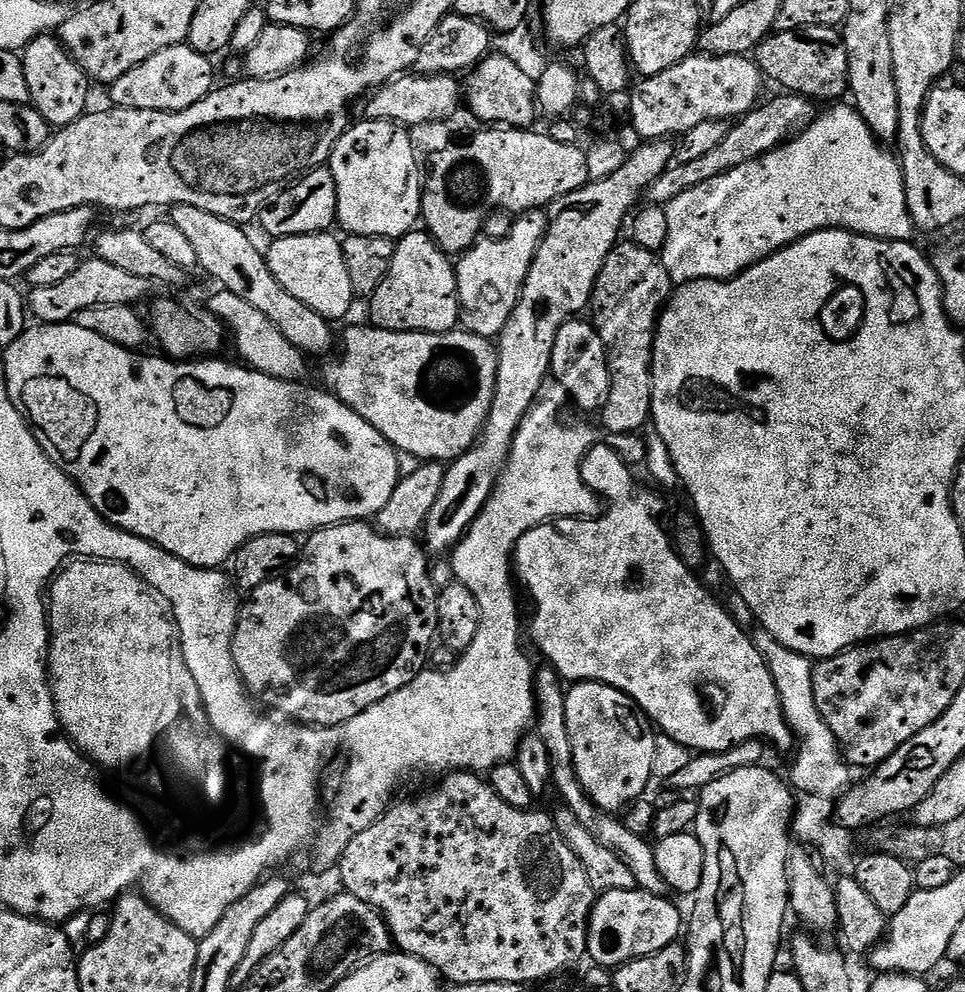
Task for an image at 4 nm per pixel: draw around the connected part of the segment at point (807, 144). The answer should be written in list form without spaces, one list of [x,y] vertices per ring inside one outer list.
[[[832,106],[829,112],[821,111],[817,115],[816,119],[813,120],[810,127],[804,129],[804,131],[798,133],[792,139],[785,142],[785,144],[778,145],[774,150],[770,150],[765,156],[759,156],[754,158],[754,162],[746,162],[742,166],[738,166],[734,170],[730,170],[726,174],[718,174],[718,178],[710,178],[706,182],[702,182],[698,186],[694,186],[690,190],[686,190],[684,194],[678,194],[678,198],[674,198],[669,202],[664,208],[664,213],[666,214],[666,242],[664,243],[664,248],[660,253],[658,253],[661,262],[666,266],[666,274],[672,279],[673,285],[679,286],[682,284],[688,284],[692,280],[730,280],[734,276],[740,275],[740,273],[745,272],[747,268],[752,267],[752,265],[757,264],[760,260],[765,260],[767,256],[772,256],[775,252],[781,252],[786,246],[790,246],[794,242],[798,242],[802,238],[806,238],[810,234],[815,232],[825,232],[831,228],[841,228],[843,232],[856,232],[859,236],[872,236],[876,240],[907,240],[911,241],[913,239],[912,232],[914,233],[914,225],[910,214],[908,213],[908,207],[906,206],[906,198],[904,197],[904,179],[902,178],[902,170],[900,169],[900,161],[895,155],[892,156],[887,152],[887,147],[882,146],[881,141],[876,139],[876,136],[870,130],[870,126],[866,126],[866,122],[861,116],[856,113],[855,107],[847,106],[848,108],[836,108],[840,106]]]

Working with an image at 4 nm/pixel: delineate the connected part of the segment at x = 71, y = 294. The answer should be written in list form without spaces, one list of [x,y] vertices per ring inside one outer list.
[[[84,258],[81,259],[80,265],[74,270],[74,274],[69,274],[67,278],[62,278],[62,282],[54,282],[54,286],[38,286],[37,288],[31,289],[26,296],[26,308],[30,313],[31,319],[33,316],[33,318],[36,319],[33,321],[39,322],[40,324],[67,324],[75,321],[76,315],[82,310],[90,310],[91,308],[96,307],[97,304],[127,304],[129,306],[139,305],[139,300],[142,299],[148,291],[153,291],[153,288],[154,285],[151,280],[147,280],[146,278],[138,278],[134,274],[126,274],[126,270],[122,270],[118,266],[110,266],[110,262],[102,262],[101,260],[97,260],[95,258],[89,258],[89,260]]]

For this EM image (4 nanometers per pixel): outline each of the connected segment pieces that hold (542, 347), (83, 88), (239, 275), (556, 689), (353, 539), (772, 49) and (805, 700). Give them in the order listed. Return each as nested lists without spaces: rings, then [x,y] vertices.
[[[671,139],[644,142],[639,146],[641,148],[633,147],[629,151],[624,165],[610,174],[610,178],[591,181],[548,205],[544,237],[534,254],[534,262],[518,294],[518,302],[496,344],[498,370],[488,421],[479,438],[445,467],[438,502],[434,502],[422,529],[423,547],[433,557],[443,557],[440,556],[443,552],[444,555],[451,553],[486,506],[508,464],[514,434],[524,415],[536,403],[542,382],[549,379],[554,334],[558,334],[565,322],[579,317],[583,313],[580,311],[591,305],[598,274],[621,239],[620,227],[623,224],[625,227],[654,178],[672,167],[674,144]]]
[[[52,34],[36,36],[22,49],[22,59],[26,70],[26,86],[30,86],[30,103],[33,108],[46,118],[46,122],[53,129],[59,130],[70,126],[70,122],[78,122],[89,111],[88,75],[70,58],[64,45]]]
[[[185,204],[175,205],[171,209],[170,219],[172,224],[178,226],[178,230],[182,230],[182,234],[190,241],[194,254],[198,254],[199,271],[202,270],[206,275],[213,276],[220,283],[217,285],[223,291],[230,294],[238,294],[238,298],[244,299],[245,302],[250,302],[250,306],[254,306],[254,310],[266,314],[266,318],[270,318],[270,322],[274,322],[274,326],[278,326],[282,338],[286,338],[286,342],[294,342],[294,346],[299,352],[304,353],[305,357],[313,358],[312,356],[320,355],[320,357],[323,357],[333,351],[333,325],[325,320],[322,314],[310,310],[310,306],[306,306],[306,302],[298,302],[298,298],[294,298],[294,294],[290,294],[290,290],[282,287],[278,282],[278,278],[274,278],[274,274],[270,270],[267,255],[261,249],[260,252],[256,249],[255,242],[244,233],[247,231],[241,225],[230,222],[226,218],[218,218],[218,214],[210,214],[206,210],[198,210],[198,206],[186,206]]]
[[[537,667],[534,672],[536,695],[534,732],[546,746],[547,757],[550,758],[551,787],[564,799],[561,800],[563,807],[574,810],[574,818],[578,818],[578,822],[582,822],[582,826],[586,826],[586,830],[594,834],[594,838],[598,838],[598,842],[602,842],[602,846],[606,846],[610,854],[618,854],[618,858],[626,862],[630,874],[634,874],[636,887],[655,896],[665,895],[669,887],[655,864],[655,847],[651,843],[648,845],[649,841],[645,837],[630,834],[630,830],[626,830],[623,819],[617,818],[611,812],[603,812],[597,807],[582,784],[578,782],[574,770],[574,748],[570,746],[570,736],[566,730],[566,684],[555,668],[543,667]]]
[[[348,520],[345,524],[331,524],[329,528],[317,528],[303,541],[302,555],[288,569],[286,575],[258,586],[245,599],[248,601],[243,601],[232,639],[236,673],[244,680],[244,686],[249,693],[265,709],[273,708],[273,710],[268,710],[289,721],[310,724],[313,728],[337,728],[340,724],[350,722],[350,718],[358,718],[358,714],[382,702],[382,698],[390,698],[394,690],[402,690],[402,686],[414,682],[416,675],[425,671],[434,641],[438,636],[436,630],[438,626],[438,610],[436,609],[438,590],[432,585],[429,557],[425,549],[417,541],[416,545],[414,541],[412,536],[386,536],[379,528],[363,520]]]
[[[801,28],[798,32],[776,32],[773,35],[767,36],[759,46],[756,47],[754,53],[756,65],[759,66],[761,73],[765,77],[768,76],[776,84],[781,84],[783,91],[788,94],[795,94],[798,96],[805,96],[808,100],[813,102],[821,102],[820,100],[832,100],[828,102],[836,102],[840,95],[845,95],[848,92],[848,55],[846,54],[846,46],[844,45],[843,35],[835,28]]]
[[[753,631],[751,638],[758,654],[762,654],[762,658],[768,664],[768,669],[772,671],[774,686],[778,690],[780,705],[784,711],[784,720],[787,722],[788,729],[791,730],[796,743],[794,748],[796,761],[792,764],[791,787],[797,793],[806,795],[839,797],[847,792],[853,783],[854,777],[852,775],[854,772],[849,765],[845,764],[834,734],[830,734],[830,726],[826,726],[826,722],[818,710],[818,702],[814,702],[813,661],[807,656],[782,646],[782,642],[775,640],[766,631]]]

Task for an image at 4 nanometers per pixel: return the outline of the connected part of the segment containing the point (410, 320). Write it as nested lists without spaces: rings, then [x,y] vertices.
[[[424,230],[407,232],[395,245],[390,270],[370,297],[371,323],[391,332],[453,331],[460,324],[460,295],[453,261]]]

